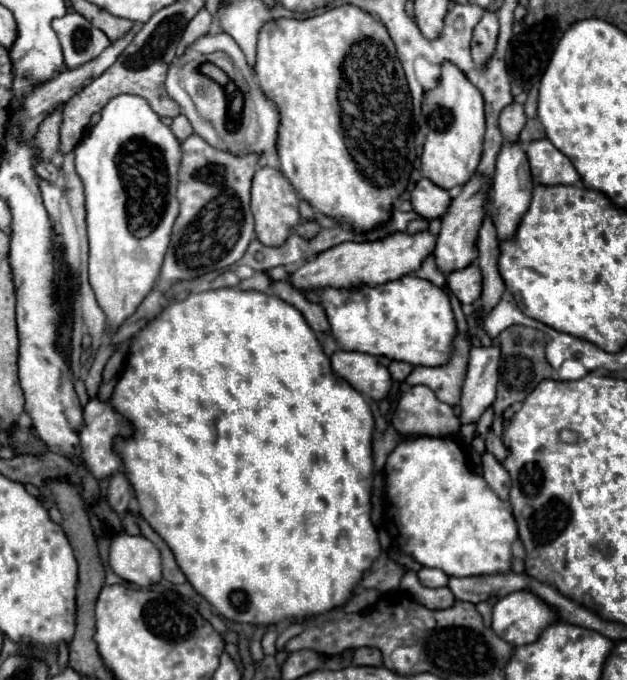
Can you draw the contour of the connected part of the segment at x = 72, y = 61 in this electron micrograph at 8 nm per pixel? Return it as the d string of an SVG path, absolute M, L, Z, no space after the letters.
M65 14L53 22L53 30L63 46L65 68L73 70L95 60L111 42L81 14Z

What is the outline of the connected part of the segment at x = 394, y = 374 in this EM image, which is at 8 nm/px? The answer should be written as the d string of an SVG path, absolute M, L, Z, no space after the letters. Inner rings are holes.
M391 362L389 364L389 374L395 382L403 382L411 374L411 370L413 370L413 366L407 362Z

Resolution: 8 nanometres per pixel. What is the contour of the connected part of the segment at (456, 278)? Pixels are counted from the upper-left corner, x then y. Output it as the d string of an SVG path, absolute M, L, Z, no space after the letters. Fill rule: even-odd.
M469 264L465 270L455 270L447 276L447 288L459 298L461 304L473 304L481 296L481 270Z

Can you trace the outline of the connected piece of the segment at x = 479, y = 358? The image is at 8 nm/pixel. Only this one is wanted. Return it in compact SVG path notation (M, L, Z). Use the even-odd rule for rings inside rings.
M501 346L475 348L469 352L469 368L461 394L461 422L477 422L487 406L495 400L495 386L499 380Z

